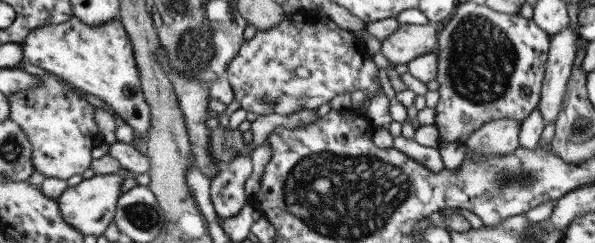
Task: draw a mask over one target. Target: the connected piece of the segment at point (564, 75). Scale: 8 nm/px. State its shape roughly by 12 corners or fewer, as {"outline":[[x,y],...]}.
{"outline":[[550,36],[540,98],[545,124],[558,114],[579,36]]}

